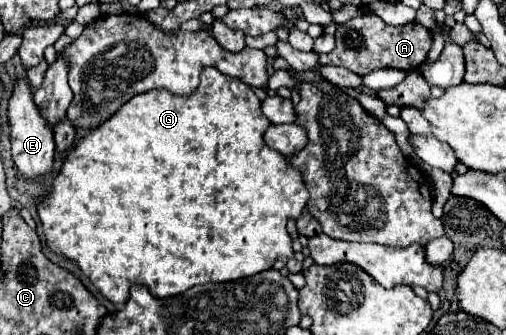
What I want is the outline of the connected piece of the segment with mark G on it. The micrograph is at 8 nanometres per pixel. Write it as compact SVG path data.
M206 67L202 71L198 89L188 97L172 95L166 89L154 89L138 97L132 97L110 119L100 123L96 129L88 131L88 135L82 137L74 145L74 149L66 155L60 173L52 181L52 189L46 193L46 197L38 201L36 205L38 217L42 221L48 249L56 253L58 257L64 257L76 263L82 269L82 273L96 285L96 289L114 305L126 303L126 293L130 285L134 283L148 287L148 291L156 299L164 299L164 297L180 295L200 283L236 281L236 279L244 279L244 277L268 271L272 263L276 261L276 257L294 255L290 235L286 231L286 223L288 223L288 217L298 219L308 201L308 191L304 187L302 175L298 175L296 169L290 169L290 165L286 165L286 157L280 157L280 153L274 153L262 141L262 133L266 131L268 125L270 123L266 121L266 117L262 117L260 99L254 95L254 91L246 83L236 81L234 77L226 77L218 73L218 69L214 67Z

